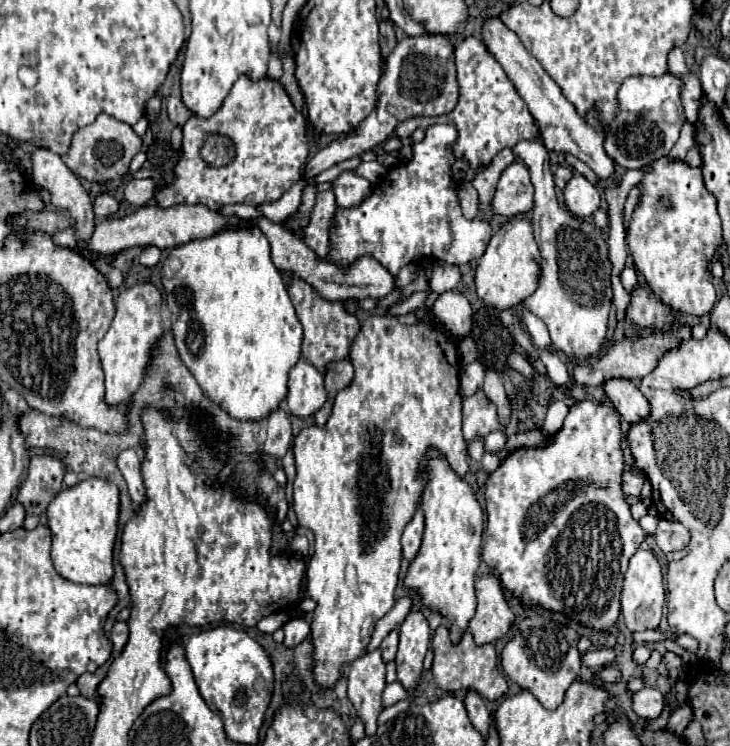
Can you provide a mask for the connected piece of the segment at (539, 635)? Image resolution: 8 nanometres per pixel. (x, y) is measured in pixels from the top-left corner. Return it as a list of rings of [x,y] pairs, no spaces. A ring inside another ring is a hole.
[[[534,615],[534,617],[522,619],[516,625],[516,631],[514,633],[516,635],[512,637],[510,643],[506,643],[506,647],[502,651],[502,669],[504,669],[506,677],[510,681],[514,681],[516,685],[520,685],[522,689],[528,689],[546,709],[556,709],[564,701],[566,689],[572,685],[572,681],[580,673],[580,653],[576,649],[578,637],[576,637],[574,629],[556,623],[556,621],[548,619],[546,615]]]

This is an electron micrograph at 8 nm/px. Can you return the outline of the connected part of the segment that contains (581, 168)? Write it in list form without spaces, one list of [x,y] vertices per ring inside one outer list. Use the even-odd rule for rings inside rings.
[[[566,155],[566,163],[572,167],[572,169],[576,169],[578,173],[582,173],[582,175],[586,175],[594,185],[596,185],[596,181],[598,181],[598,177],[592,173],[592,169],[588,167],[588,165],[584,165],[582,161],[578,161],[576,157],[572,157],[572,155]]]

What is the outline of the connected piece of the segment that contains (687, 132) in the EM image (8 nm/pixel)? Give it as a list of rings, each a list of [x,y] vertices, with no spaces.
[[[686,121],[684,127],[682,127],[682,131],[680,131],[680,139],[676,141],[676,145],[674,145],[674,149],[670,151],[668,157],[670,159],[684,159],[686,153],[694,147],[694,135],[696,135],[694,125],[690,121]]]

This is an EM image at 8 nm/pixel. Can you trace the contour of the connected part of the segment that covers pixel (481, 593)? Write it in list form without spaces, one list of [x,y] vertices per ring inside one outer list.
[[[494,575],[478,577],[476,597],[478,597],[478,609],[468,629],[474,635],[476,645],[494,643],[512,629],[514,613],[508,607],[502,585]]]

